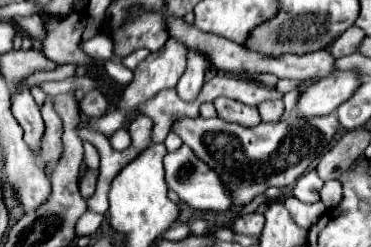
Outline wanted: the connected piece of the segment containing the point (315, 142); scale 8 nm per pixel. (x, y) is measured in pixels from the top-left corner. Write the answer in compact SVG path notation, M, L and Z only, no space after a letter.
M336 115L326 117L288 117L278 123L260 123L256 127L242 127L220 117L214 119L176 119L172 131L194 151L198 159L210 165L230 193L232 205L244 207L268 187L290 187L316 161L316 157L332 143L340 123Z

